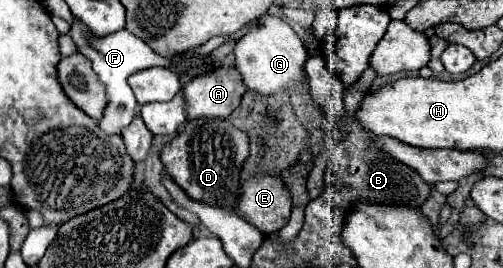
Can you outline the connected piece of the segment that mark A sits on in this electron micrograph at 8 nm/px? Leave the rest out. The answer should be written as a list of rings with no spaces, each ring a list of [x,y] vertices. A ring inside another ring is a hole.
[[[223,66],[219,72],[207,72],[207,76],[195,76],[195,80],[189,80],[183,88],[189,118],[227,118],[239,106],[245,92],[247,88],[243,88],[235,66]]]

